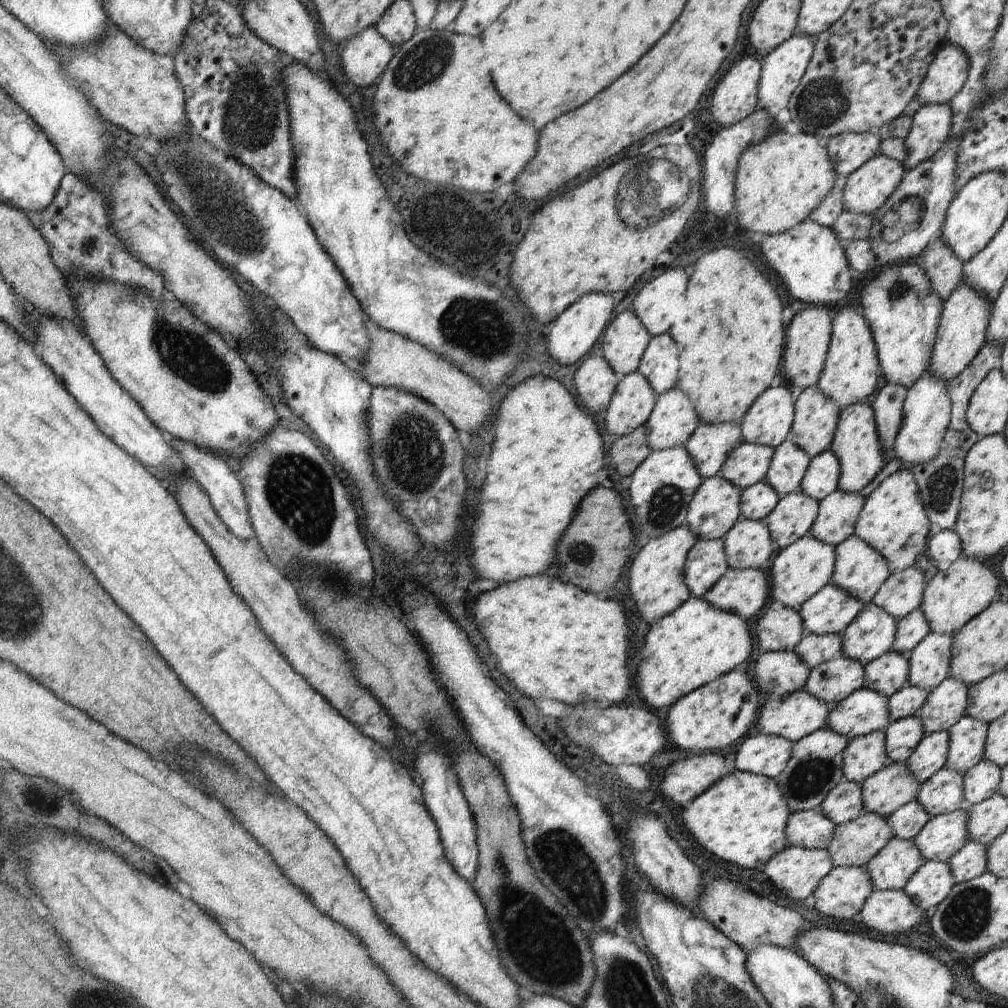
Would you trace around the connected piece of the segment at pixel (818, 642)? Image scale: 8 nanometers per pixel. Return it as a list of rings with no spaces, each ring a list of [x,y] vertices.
[[[810,632],[804,633],[800,642],[794,647],[794,652],[813,669],[820,663],[842,656],[842,639],[840,635],[817,635]]]

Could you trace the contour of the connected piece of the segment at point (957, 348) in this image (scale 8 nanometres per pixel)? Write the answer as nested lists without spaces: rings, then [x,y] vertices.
[[[962,280],[943,302],[943,311],[926,372],[940,381],[948,382],[956,378],[985,345],[985,332],[991,317],[991,308],[992,303],[989,303],[986,297]]]

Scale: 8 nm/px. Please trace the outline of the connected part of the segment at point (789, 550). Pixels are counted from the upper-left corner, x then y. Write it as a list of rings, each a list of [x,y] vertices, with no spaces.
[[[810,534],[804,535],[783,548],[772,564],[769,588],[771,601],[782,602],[785,607],[798,607],[831,582],[835,563],[835,546],[820,542]]]

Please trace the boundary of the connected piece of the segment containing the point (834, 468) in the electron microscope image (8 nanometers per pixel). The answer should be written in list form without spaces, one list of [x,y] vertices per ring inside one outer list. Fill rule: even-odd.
[[[830,448],[811,458],[809,463],[799,488],[810,498],[820,502],[838,488],[840,463]]]

